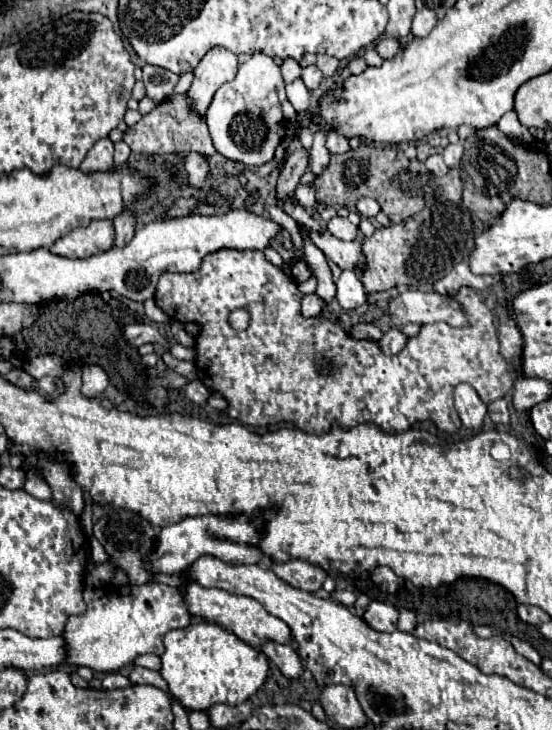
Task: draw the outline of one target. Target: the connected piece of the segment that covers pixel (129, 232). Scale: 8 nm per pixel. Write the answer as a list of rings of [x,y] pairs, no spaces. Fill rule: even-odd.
[[[123,210],[121,214],[115,216],[113,222],[115,222],[115,232],[117,232],[115,246],[127,244],[133,238],[133,234],[135,234],[135,222],[137,222],[135,214],[131,210]]]

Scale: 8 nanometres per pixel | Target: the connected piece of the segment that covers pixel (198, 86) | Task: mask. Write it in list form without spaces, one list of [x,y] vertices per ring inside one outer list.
[[[221,46],[211,48],[203,56],[199,66],[195,68],[195,80],[187,90],[187,96],[191,98],[191,108],[199,118],[205,116],[217,88],[235,78],[237,66],[237,56]]]

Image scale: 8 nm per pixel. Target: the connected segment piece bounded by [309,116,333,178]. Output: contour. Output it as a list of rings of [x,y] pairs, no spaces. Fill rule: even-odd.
[[[315,116],[315,124],[319,126],[315,132],[315,140],[313,140],[313,148],[311,148],[311,160],[309,160],[309,172],[319,178],[319,174],[323,174],[323,170],[327,170],[329,160],[331,160],[331,152],[327,150],[325,142],[327,142],[327,134],[333,130],[331,124],[323,122],[321,116]]]

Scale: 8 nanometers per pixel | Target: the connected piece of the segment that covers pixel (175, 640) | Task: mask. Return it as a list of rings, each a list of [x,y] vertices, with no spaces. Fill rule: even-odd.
[[[201,622],[171,630],[165,634],[163,644],[165,652],[159,672],[169,684],[169,694],[179,700],[185,710],[205,712],[215,704],[241,704],[263,686],[269,672],[267,658],[259,650],[217,624]]]

